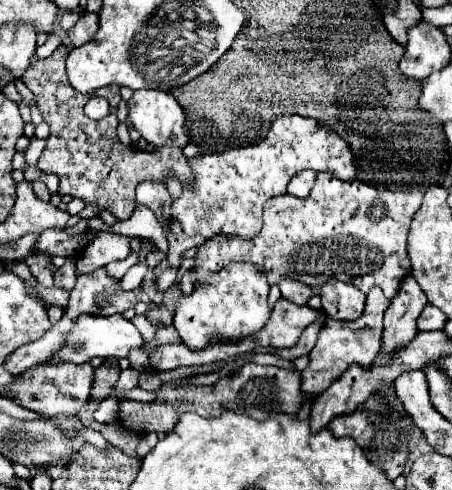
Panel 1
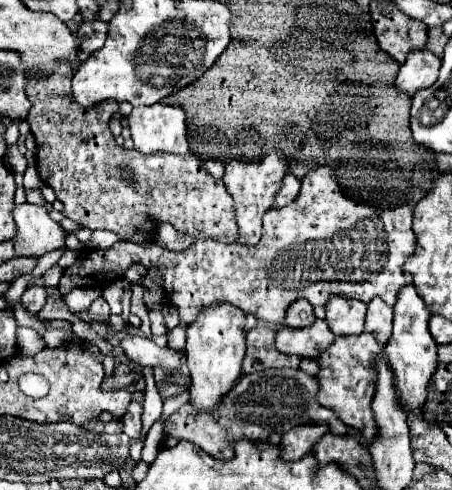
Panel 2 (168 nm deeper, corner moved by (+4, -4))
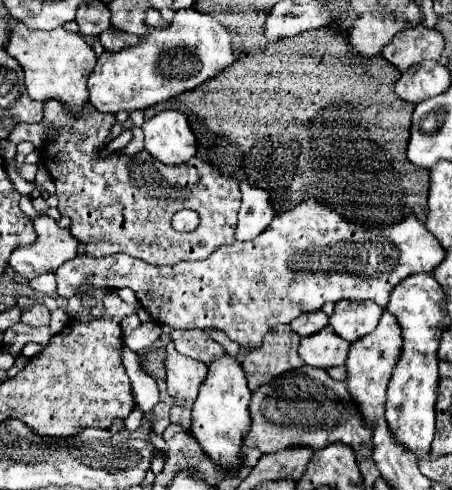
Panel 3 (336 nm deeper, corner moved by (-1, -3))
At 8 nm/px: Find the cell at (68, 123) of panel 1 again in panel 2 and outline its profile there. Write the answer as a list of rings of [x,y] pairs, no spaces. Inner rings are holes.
[[[61,63],[59,69],[49,79],[27,83],[27,97],[33,105],[27,115],[27,123],[31,125],[31,133],[37,143],[35,165],[41,181],[49,185],[55,191],[57,199],[63,203],[63,215],[91,231],[95,229],[113,231],[119,235],[119,241],[129,241],[135,233],[155,235],[157,223],[171,223],[179,233],[191,235],[195,239],[211,237],[223,243],[233,243],[237,237],[237,221],[231,195],[227,193],[223,181],[211,177],[211,173],[203,169],[201,161],[193,153],[187,153],[185,157],[169,153],[143,155],[135,149],[119,147],[109,131],[109,119],[117,113],[119,107],[115,101],[105,101],[93,107],[95,111],[81,109],[83,119],[75,121],[73,117],[75,111],[69,115],[71,99],[63,95],[63,89],[71,89],[71,77],[73,77],[71,65]]]

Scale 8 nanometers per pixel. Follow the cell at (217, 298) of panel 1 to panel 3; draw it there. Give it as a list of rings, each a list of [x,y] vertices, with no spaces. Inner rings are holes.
[[[224,354],[208,364],[208,374],[200,386],[198,398],[192,406],[192,434],[200,442],[202,450],[226,470],[236,470],[240,466],[240,440],[248,430],[248,400],[250,388],[246,384],[246,374],[236,356]]]

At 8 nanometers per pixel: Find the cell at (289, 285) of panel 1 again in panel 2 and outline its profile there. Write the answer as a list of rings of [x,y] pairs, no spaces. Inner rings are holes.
[[[299,299],[295,301],[289,309],[287,309],[287,317],[285,317],[285,325],[299,329],[299,327],[309,327],[315,323],[315,313],[311,303]]]

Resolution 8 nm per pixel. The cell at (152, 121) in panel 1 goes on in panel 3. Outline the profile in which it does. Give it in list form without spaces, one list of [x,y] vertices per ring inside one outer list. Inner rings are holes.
[[[162,110],[156,116],[148,118],[142,124],[144,132],[144,148],[152,154],[152,158],[164,162],[164,164],[178,164],[184,160],[190,160],[196,154],[196,136],[190,130],[188,116],[180,110]]]

